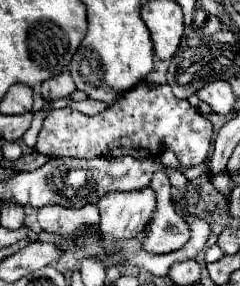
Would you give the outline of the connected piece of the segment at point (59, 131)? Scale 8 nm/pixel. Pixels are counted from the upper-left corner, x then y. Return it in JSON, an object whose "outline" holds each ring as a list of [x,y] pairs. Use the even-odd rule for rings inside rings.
{"outline":[[[140,82],[106,110],[96,116],[86,116],[72,108],[52,110],[44,118],[44,128],[38,136],[38,152],[50,158],[118,158],[134,156],[148,158],[158,156],[162,146],[172,148],[184,168],[202,164],[212,142],[212,122],[206,120],[188,100],[180,100],[172,94],[168,84]]]}

